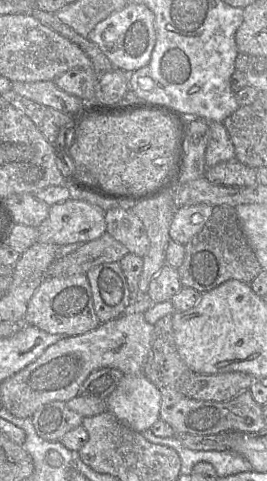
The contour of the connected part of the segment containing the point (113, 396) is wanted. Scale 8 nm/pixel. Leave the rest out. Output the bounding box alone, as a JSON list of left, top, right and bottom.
[106,374,160,434]

